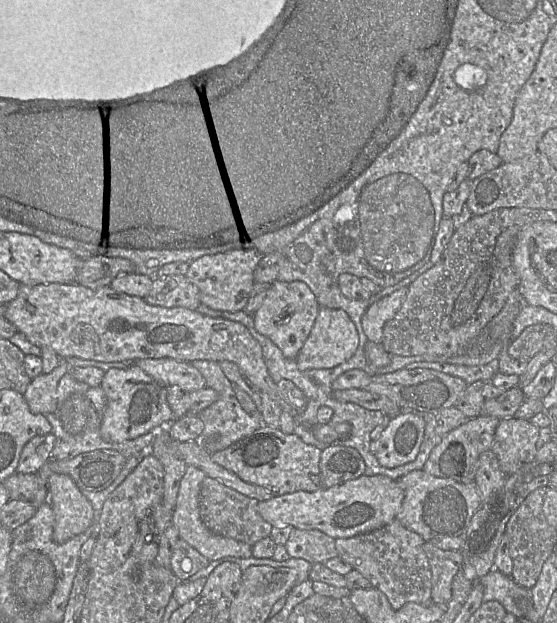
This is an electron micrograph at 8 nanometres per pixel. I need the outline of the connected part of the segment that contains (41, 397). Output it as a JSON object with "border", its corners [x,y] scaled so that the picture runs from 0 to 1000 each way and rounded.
{"border":[[[108,578],[95,596],[54,612],[41,636],[57,665],[83,666],[101,658],[104,613],[126,592],[118,578]]]}

